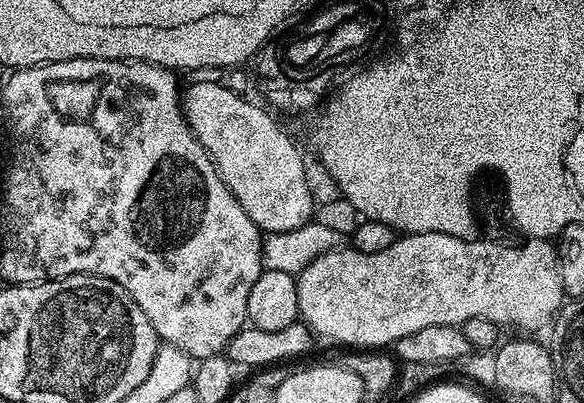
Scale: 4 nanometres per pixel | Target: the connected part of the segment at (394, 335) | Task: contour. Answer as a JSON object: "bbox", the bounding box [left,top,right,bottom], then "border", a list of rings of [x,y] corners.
{"bbox":[296,233,566,349],"border":[[[419,233],[418,235],[402,234],[394,238],[393,244],[383,253],[359,253],[352,246],[345,245],[340,249],[323,253],[323,257],[315,257],[307,269],[296,276],[297,292],[299,293],[299,319],[308,324],[314,336],[322,335],[333,343],[346,343],[349,349],[385,349],[387,345],[395,345],[399,337],[407,337],[418,329],[427,329],[430,325],[451,325],[452,327],[471,321],[471,317],[479,317],[483,321],[491,321],[505,327],[518,327],[521,333],[537,333],[540,327],[548,328],[557,317],[566,302],[565,287],[561,284],[561,269],[559,266],[559,251],[548,239],[526,238],[522,247],[504,247],[504,242],[490,241],[484,237],[479,239],[460,239],[447,233]]]}

